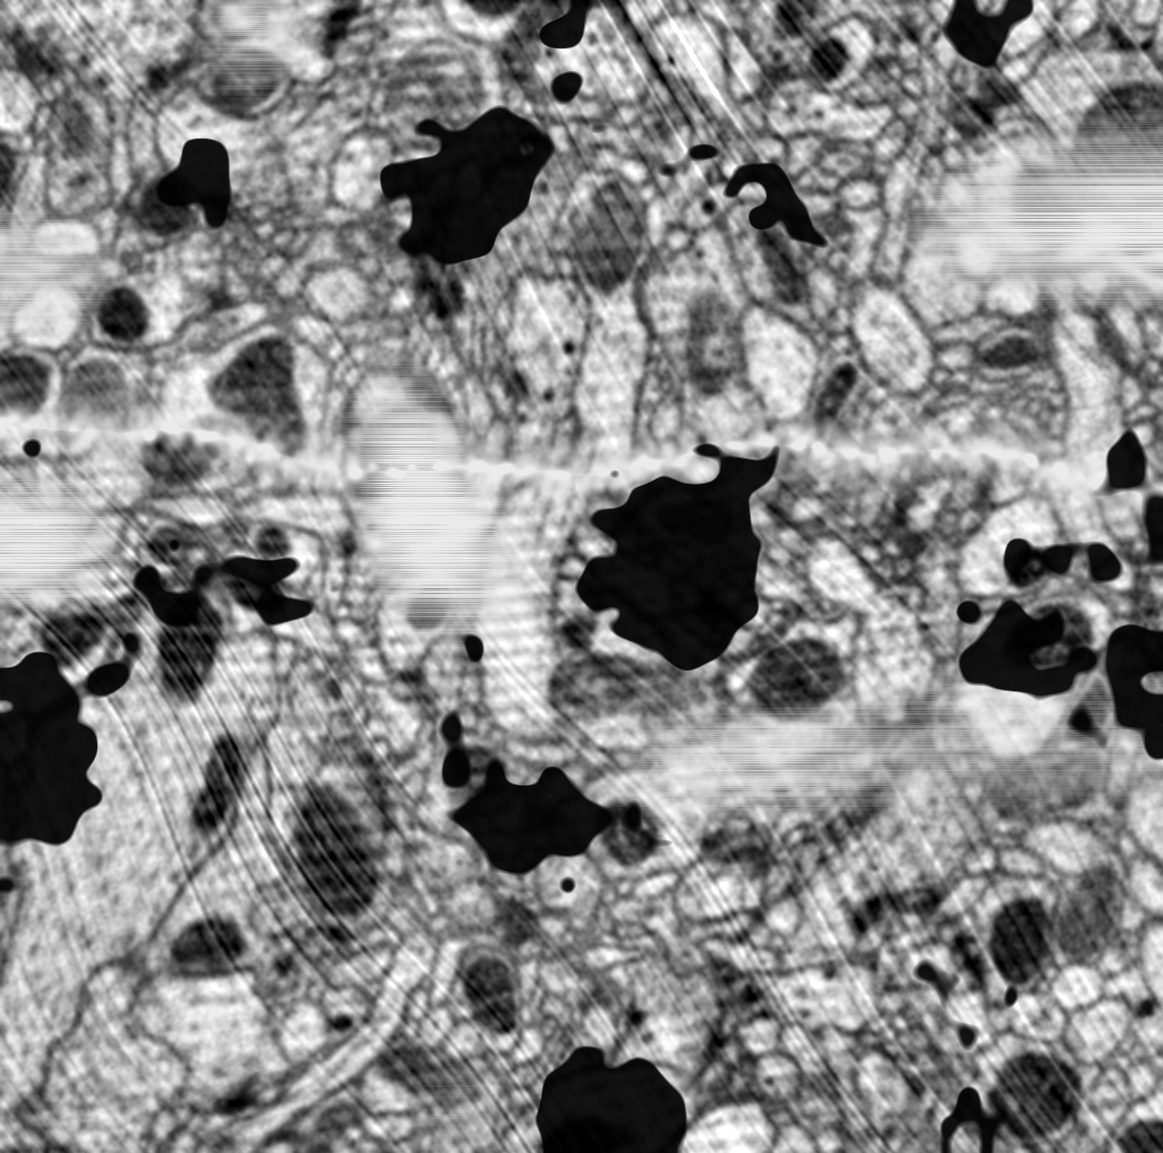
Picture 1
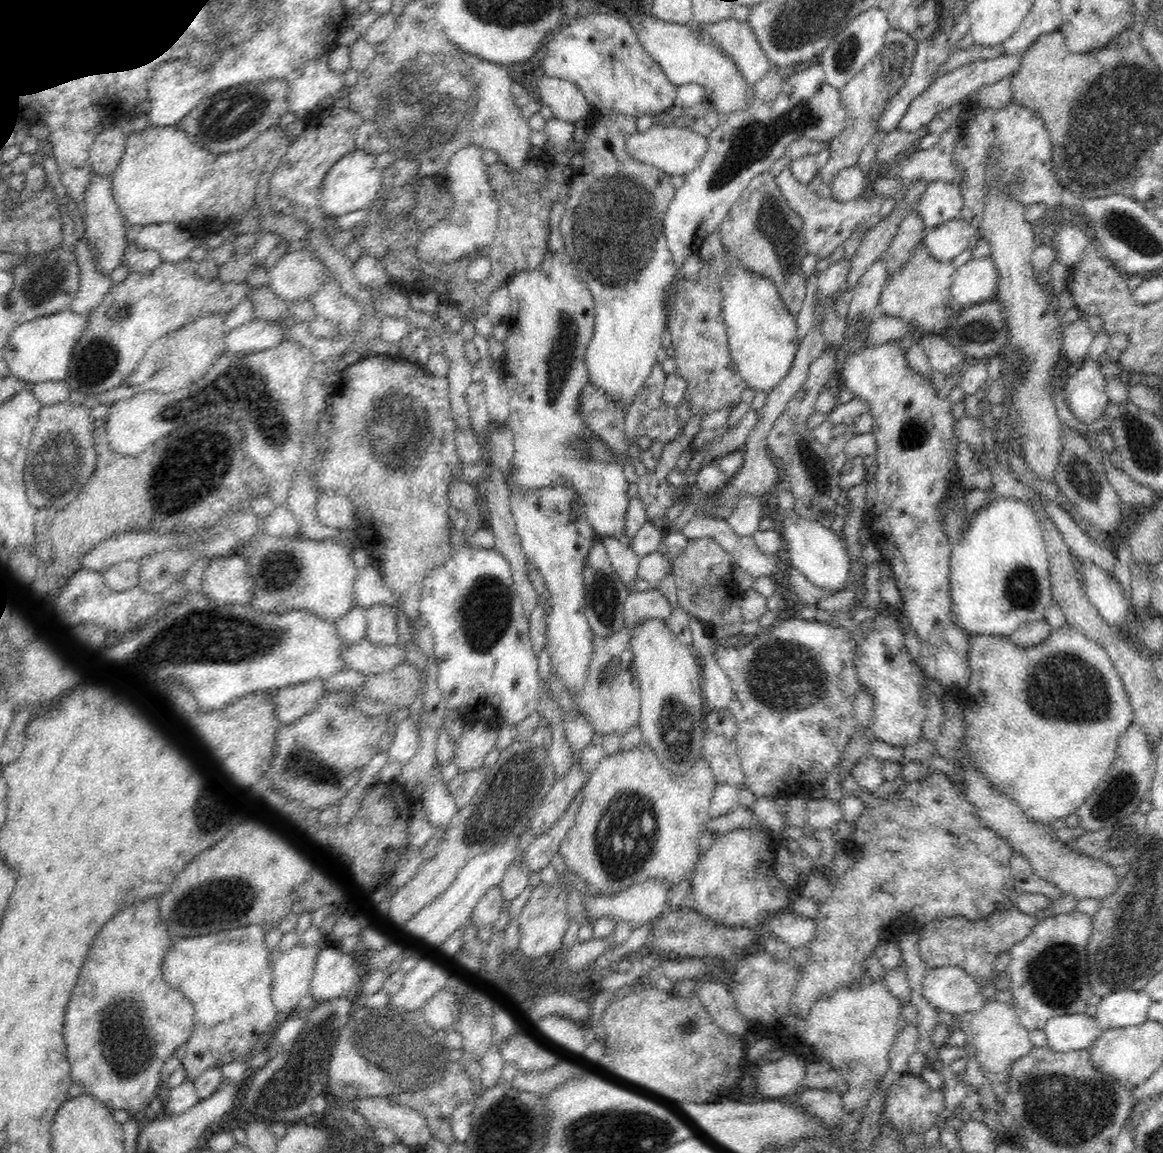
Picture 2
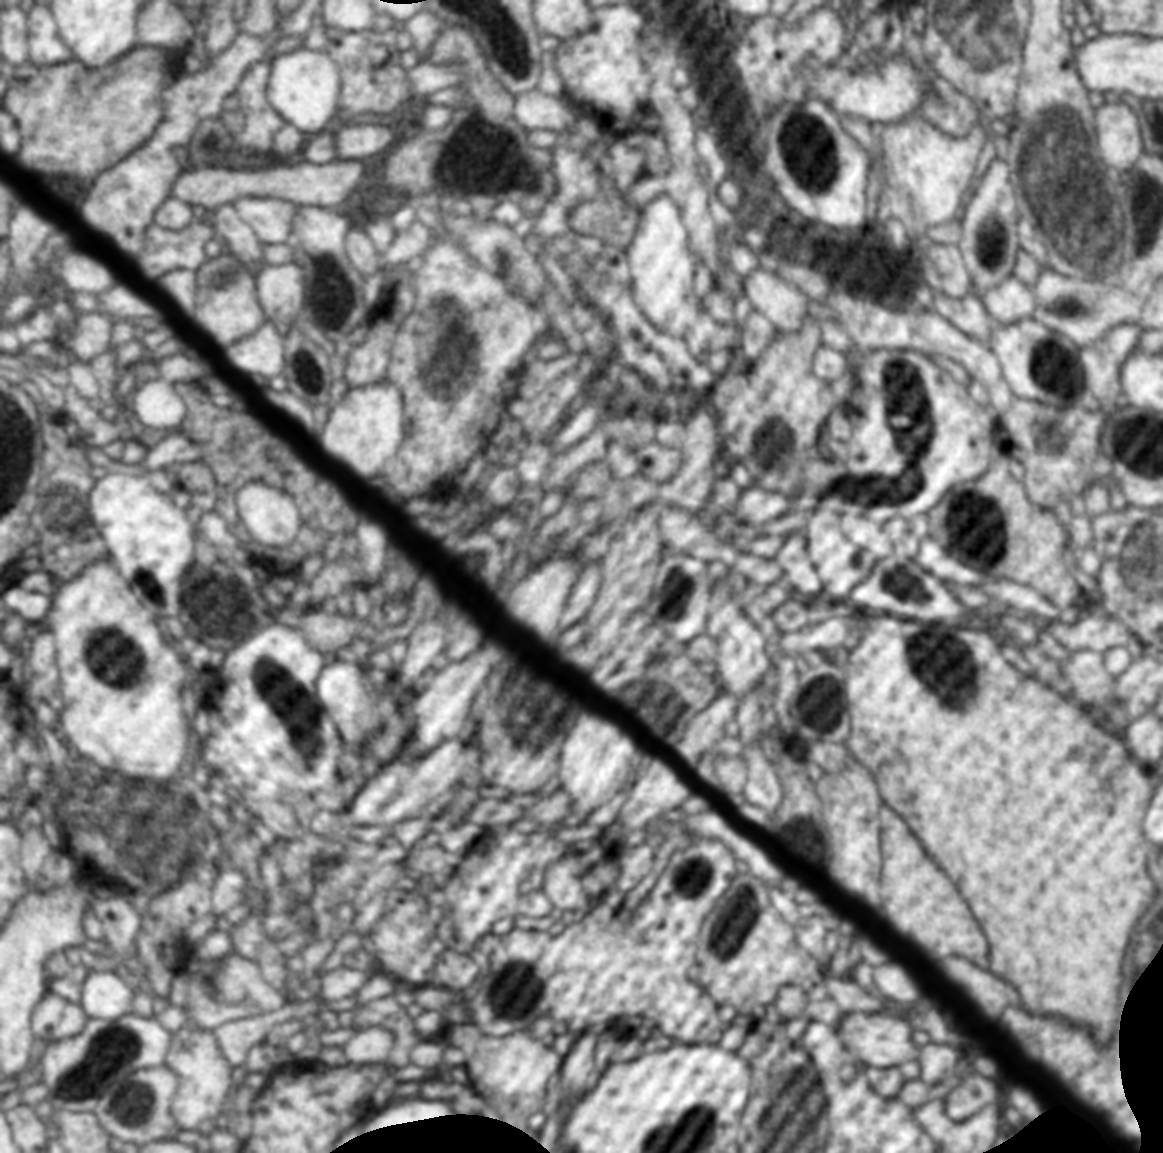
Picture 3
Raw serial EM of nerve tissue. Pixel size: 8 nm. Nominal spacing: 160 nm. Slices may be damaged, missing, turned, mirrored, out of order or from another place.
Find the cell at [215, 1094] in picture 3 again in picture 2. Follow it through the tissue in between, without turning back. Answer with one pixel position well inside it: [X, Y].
[993, 1032]

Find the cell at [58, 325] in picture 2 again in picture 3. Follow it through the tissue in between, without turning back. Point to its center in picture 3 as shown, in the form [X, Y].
[1153, 384]

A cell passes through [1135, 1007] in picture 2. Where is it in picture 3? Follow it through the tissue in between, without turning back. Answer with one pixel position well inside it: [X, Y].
[110, 997]

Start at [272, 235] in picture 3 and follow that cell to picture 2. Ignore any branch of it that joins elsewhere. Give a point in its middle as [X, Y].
[847, 184]

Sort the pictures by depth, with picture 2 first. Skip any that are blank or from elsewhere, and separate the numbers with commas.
2, 1, 3

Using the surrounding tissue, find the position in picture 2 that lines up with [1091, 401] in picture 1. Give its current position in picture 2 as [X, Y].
[1029, 374]

